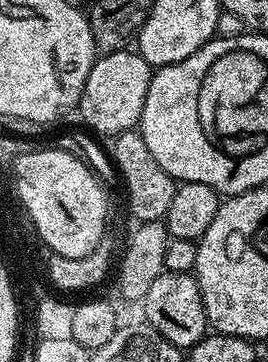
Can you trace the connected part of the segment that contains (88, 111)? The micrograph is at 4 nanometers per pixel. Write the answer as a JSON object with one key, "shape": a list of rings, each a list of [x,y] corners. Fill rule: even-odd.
{"shape":[[[131,48],[96,57],[77,107],[77,114],[83,117],[84,124],[88,126],[84,127],[95,136],[114,136],[136,129],[145,108],[145,92],[149,92],[152,73],[153,68],[149,63]]]}

